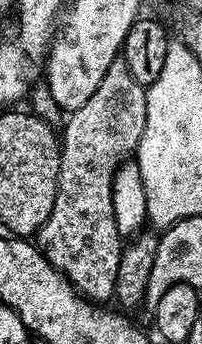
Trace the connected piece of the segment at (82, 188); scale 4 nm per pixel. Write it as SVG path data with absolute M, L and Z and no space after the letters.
M119 56L112 60L112 64L108 64L108 72L104 72L104 80L100 80L96 92L92 92L84 104L73 107L71 114L74 115L71 118L69 115L64 122L66 131L63 129L60 134L62 159L56 204L52 204L48 220L44 220L38 229L36 245L42 255L78 289L82 297L89 298L95 304L106 304L114 298L124 245L123 239L118 237L116 216L112 216L112 180L119 166L137 151L138 142L144 136L144 124L148 116L146 87L135 80L132 72L128 72L128 64Z

